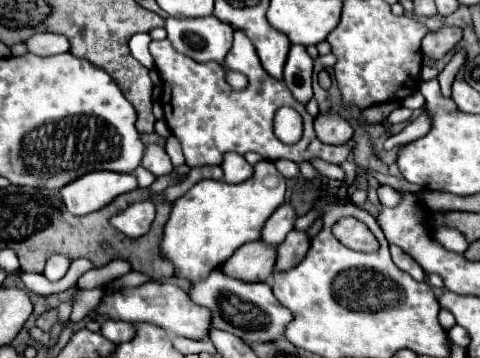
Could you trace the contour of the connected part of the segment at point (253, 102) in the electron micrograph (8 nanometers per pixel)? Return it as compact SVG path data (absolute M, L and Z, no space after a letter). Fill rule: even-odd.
M242 31L234 33L234 43L232 43L230 53L224 59L224 65L234 69L234 71L240 71L248 77L250 85L244 91L234 91L226 83L224 69L220 63L216 63L216 61L198 63L198 61L186 57L184 53L178 53L170 45L168 39L152 41L150 53L154 57L156 69L158 69L160 79L162 79L160 103L164 109L164 119L166 119L172 135L178 137L178 141L182 145L186 165L190 165L190 167L220 165L222 157L226 153L244 155L248 151L262 155L262 159L266 159L266 161L290 159L294 163L320 157L324 161L340 165L348 157L348 153L352 149L352 141L348 141L346 145L338 145L338 147L320 143L316 133L314 133L314 127L312 127L312 117L306 113L304 105L298 103L290 95L284 81L272 79L262 69L252 41ZM284 105L296 109L304 119L304 135L294 145L286 145L286 143L278 141L274 137L274 131L272 131L274 113Z

